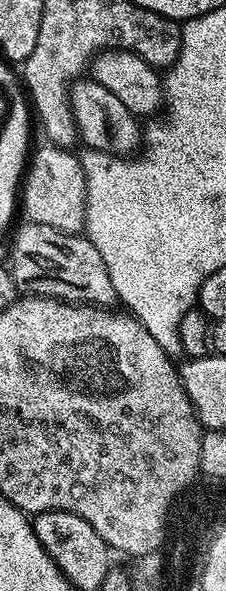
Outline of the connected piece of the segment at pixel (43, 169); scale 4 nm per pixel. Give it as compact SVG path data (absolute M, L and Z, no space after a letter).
M43 145L39 152L32 154L29 166L25 171L25 178L21 184L21 211L28 220L41 225L49 225L53 229L61 229L65 233L74 235L84 230L85 205L87 204L87 174L83 171L83 164L78 154L72 153L65 147Z

